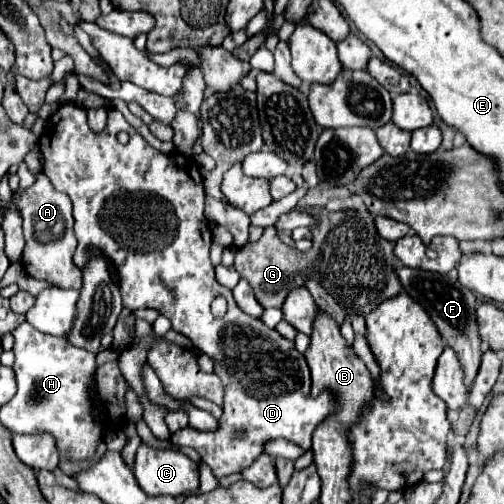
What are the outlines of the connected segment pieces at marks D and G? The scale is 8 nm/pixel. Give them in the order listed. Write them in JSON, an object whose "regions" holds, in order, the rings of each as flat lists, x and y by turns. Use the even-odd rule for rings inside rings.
{"regions":[[[61,104,45,122,45,130,39,138,39,150,43,154,43,172,45,176,51,180,53,188,59,190,59,192,65,192,71,202,73,202,73,218,75,218,75,236,79,240,79,246,77,246,77,252,75,252,75,264,85,264,85,256,87,256,87,246,89,248,95,248,99,252,103,252,107,258,113,260,117,272,119,272,119,288,121,288,121,296,123,296,123,306,129,308,129,306,147,306,147,308,153,308,157,310,159,314,163,316,169,316,171,320,171,328,183,336,187,336,193,346,207,354,211,360,213,360,213,366,215,366,215,374,221,378,223,386,225,386,225,404,223,404,223,416,219,420,219,428,217,432,189,432,189,428,183,428,181,432,175,432,171,436,171,442,175,444,181,444,181,446,191,446,199,452,199,456,203,456,203,462,207,462,215,474,215,478,221,478,221,476,227,476,227,474,233,474,233,472,241,472,243,468,247,468,261,452,263,452,263,444,267,440,273,440,273,438,285,438,301,448,311,448,311,434,315,430,315,426,335,408,333,400,329,394,319,394,319,398,311,398,311,376,309,376,309,366,303,358,303,354,297,352,295,344,291,340,285,340,277,330,273,328,267,328,259,318,253,318,249,314,245,314,233,300,233,294,229,288,221,286,215,278,215,270,213,270,213,264,209,260,209,246,211,246,211,226,205,218,205,186,203,186,203,176,201,172,197,170,197,160,191,158,191,156,185,156,185,154,179,154,179,152,173,152,173,154,161,154,159,150,155,150,153,146,149,146,137,132,135,128,123,118,123,114,115,108,109,108,107,110,107,124,101,132,93,132,89,126,87,126,87,120,85,120,85,108,79,108,79,106,73,106,73,104],[125,130,129,134,129,142,127,144,119,144,117,142,117,132],[217,294,223,294,227,298,227,314,223,318,215,318,209,310,213,298]],[[319,206,309,210,313,210,313,218,317,220,317,226,313,226,313,248,309,252,285,246,275,226,265,226,259,242,237,248,235,268,253,286,263,308,281,308,287,294,297,286,305,286,307,280,319,282,349,316,367,316,383,300,399,294,401,282,395,272,397,256,393,254,393,244,377,234,367,210,329,212]]]}

